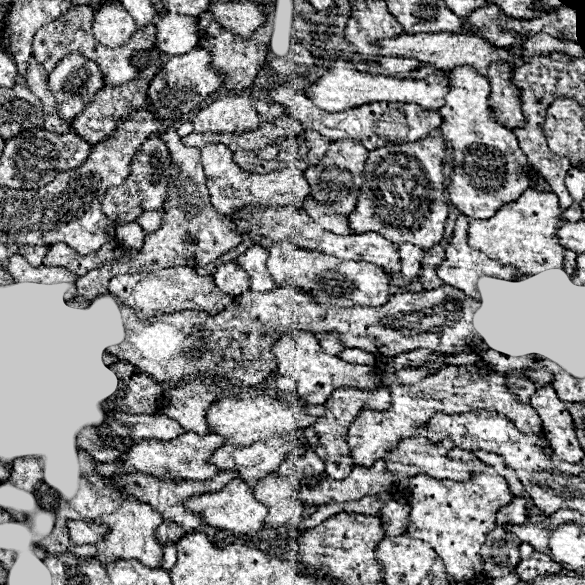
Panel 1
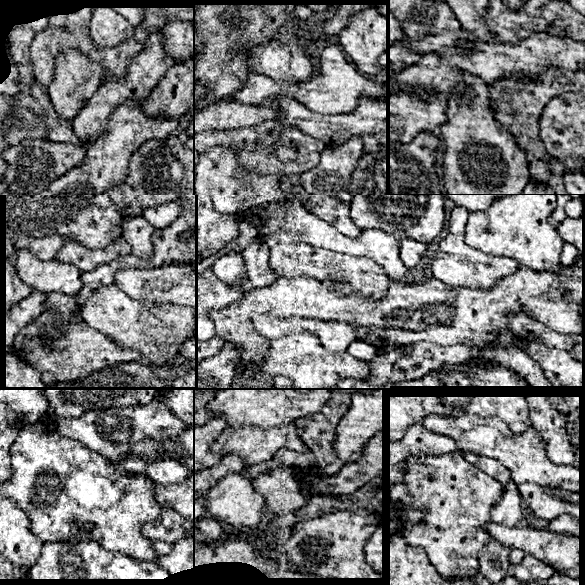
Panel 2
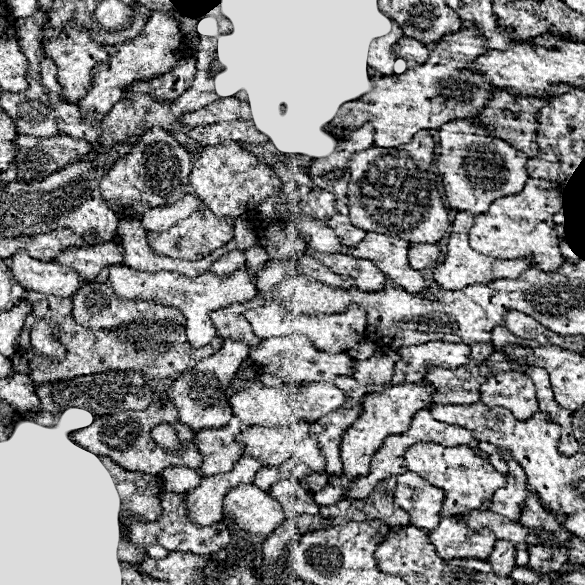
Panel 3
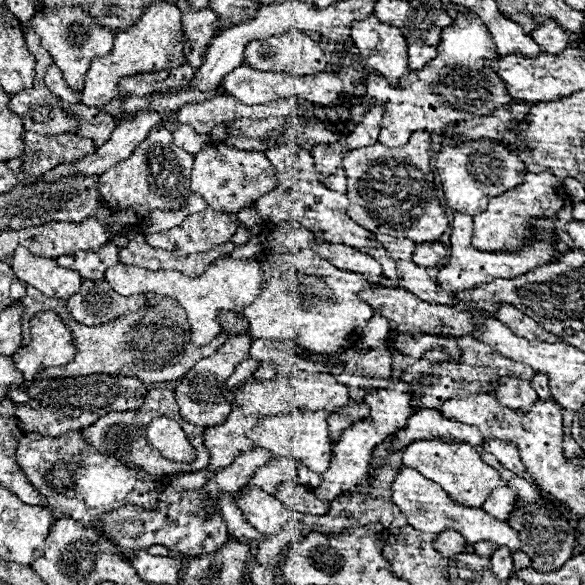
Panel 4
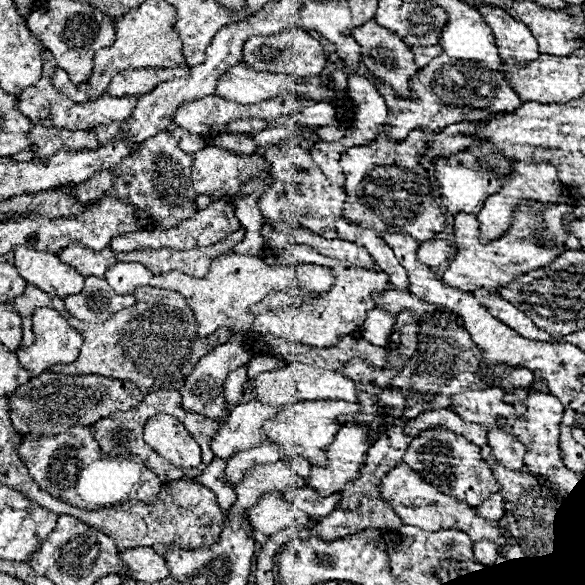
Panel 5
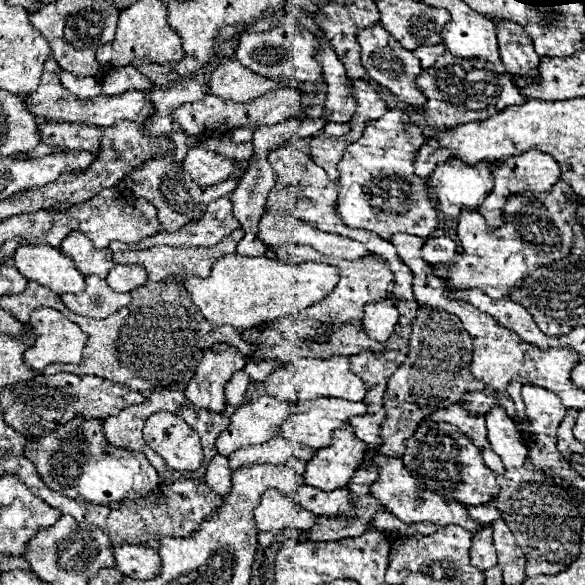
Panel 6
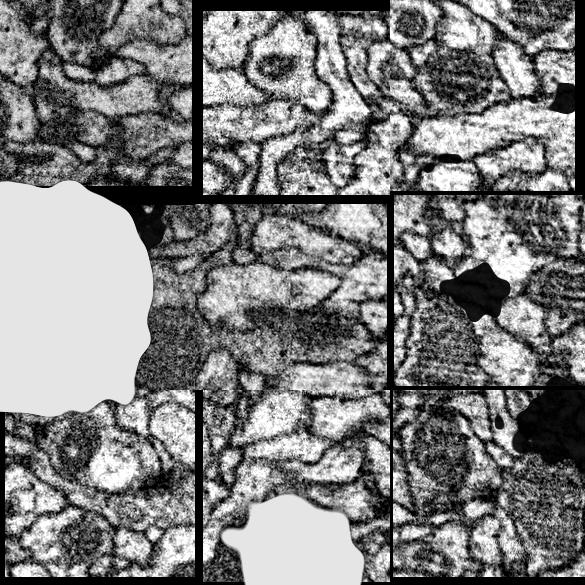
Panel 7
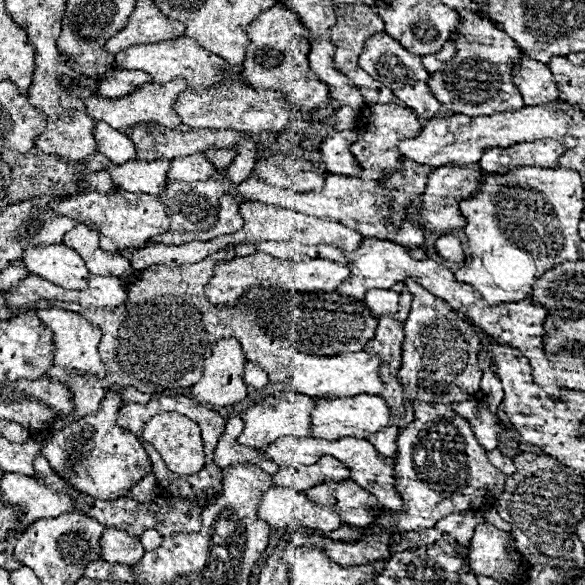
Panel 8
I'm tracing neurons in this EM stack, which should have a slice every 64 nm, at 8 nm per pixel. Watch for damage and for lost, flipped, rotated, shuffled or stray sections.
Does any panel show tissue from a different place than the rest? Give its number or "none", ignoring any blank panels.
none

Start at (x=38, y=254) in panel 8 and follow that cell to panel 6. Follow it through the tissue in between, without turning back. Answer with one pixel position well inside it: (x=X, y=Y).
(x=48, y=266)

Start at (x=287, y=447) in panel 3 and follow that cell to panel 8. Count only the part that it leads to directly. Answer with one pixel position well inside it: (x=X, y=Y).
(x=357, y=417)

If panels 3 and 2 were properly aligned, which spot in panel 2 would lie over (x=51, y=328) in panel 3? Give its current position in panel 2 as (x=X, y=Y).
(x=56, y=325)

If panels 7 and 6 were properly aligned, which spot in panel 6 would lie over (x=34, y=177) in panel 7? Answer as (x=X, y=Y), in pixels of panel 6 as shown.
(x=37, y=187)

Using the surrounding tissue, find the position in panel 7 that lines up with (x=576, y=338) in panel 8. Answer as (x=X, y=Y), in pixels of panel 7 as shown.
(x=580, y=334)

